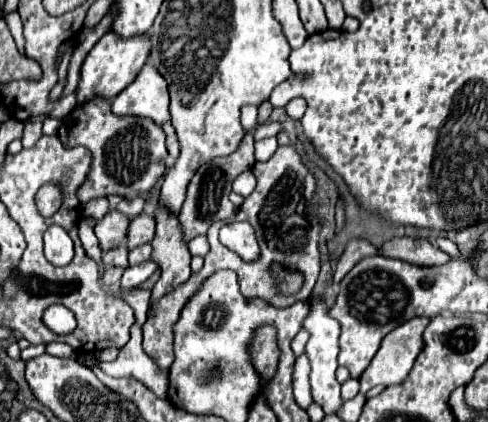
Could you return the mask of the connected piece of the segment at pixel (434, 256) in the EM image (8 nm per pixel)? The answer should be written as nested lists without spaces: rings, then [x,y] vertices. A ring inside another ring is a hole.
[[[392,238],[380,248],[380,254],[412,262],[416,266],[446,264],[446,260],[450,260],[448,254],[444,254],[438,246],[432,246],[424,238]]]

